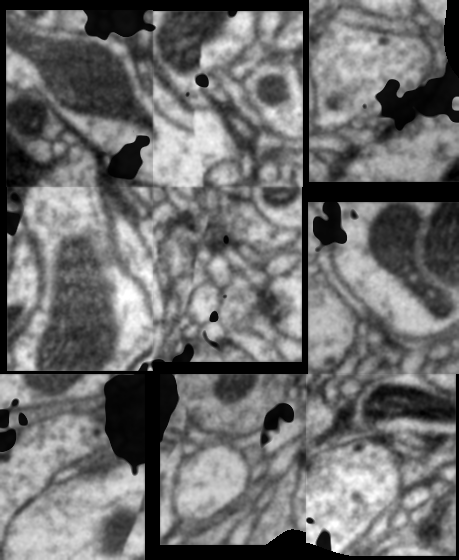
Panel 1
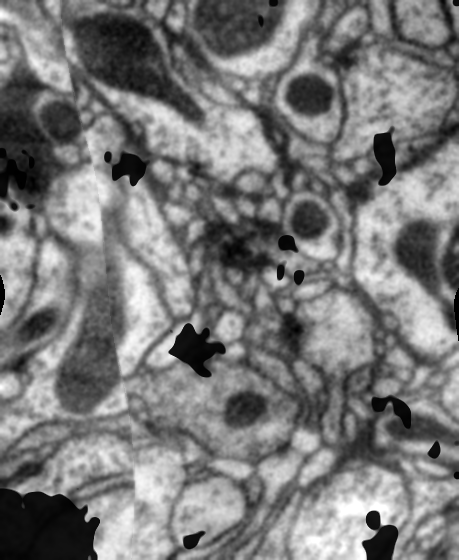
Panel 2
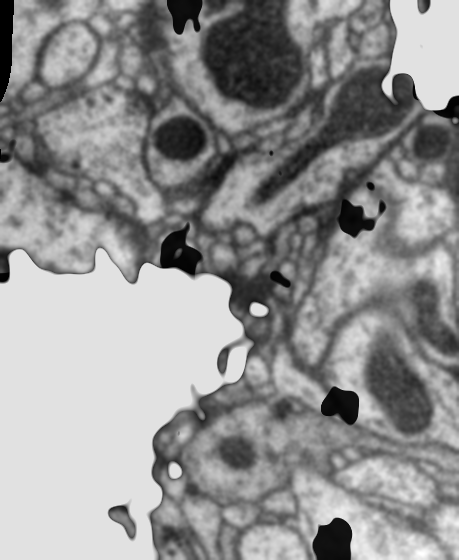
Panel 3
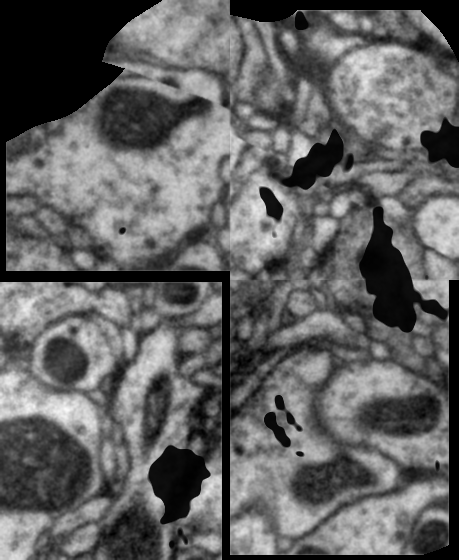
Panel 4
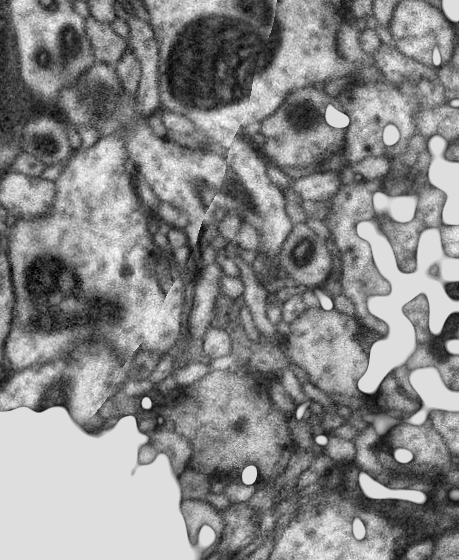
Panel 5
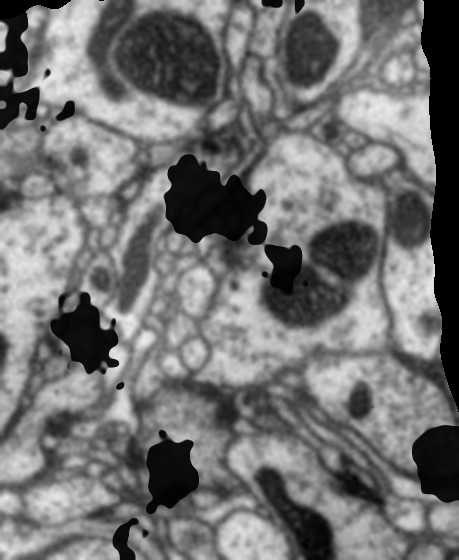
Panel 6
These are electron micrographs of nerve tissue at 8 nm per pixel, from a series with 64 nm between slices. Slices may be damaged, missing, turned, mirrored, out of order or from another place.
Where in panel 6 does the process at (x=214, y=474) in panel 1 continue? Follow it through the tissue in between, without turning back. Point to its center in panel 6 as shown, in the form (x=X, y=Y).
(x=261, y=553)

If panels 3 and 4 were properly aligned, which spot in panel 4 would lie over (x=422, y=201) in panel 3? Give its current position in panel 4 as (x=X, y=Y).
(x=239, y=530)

